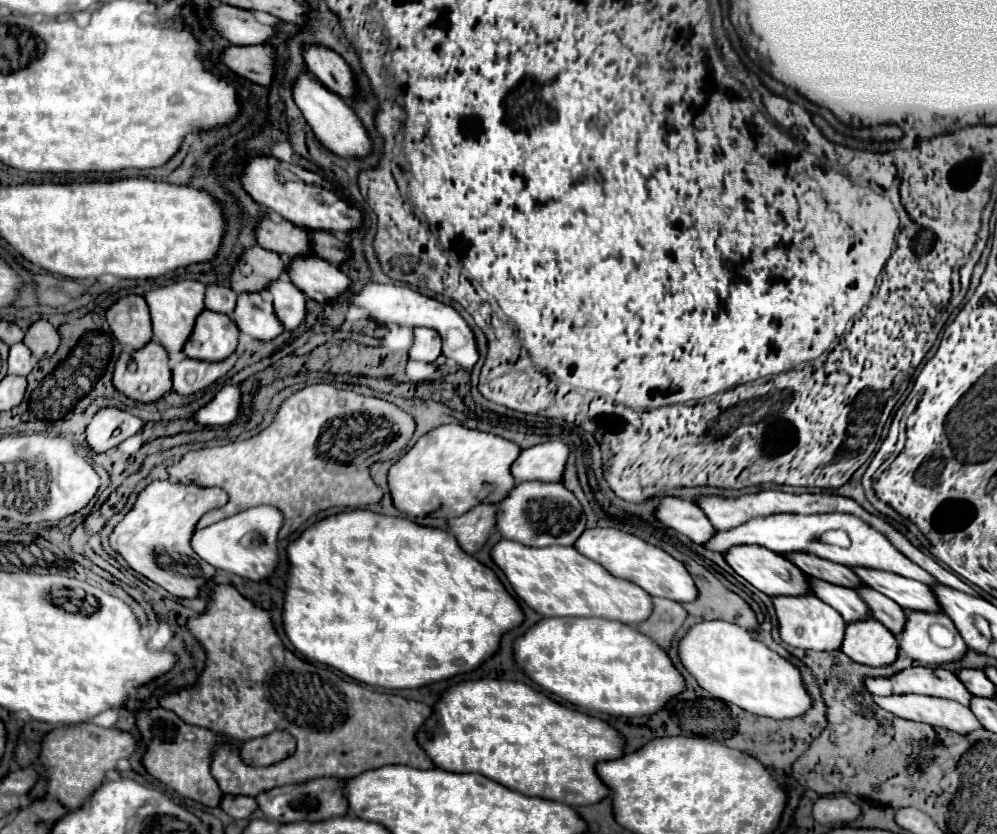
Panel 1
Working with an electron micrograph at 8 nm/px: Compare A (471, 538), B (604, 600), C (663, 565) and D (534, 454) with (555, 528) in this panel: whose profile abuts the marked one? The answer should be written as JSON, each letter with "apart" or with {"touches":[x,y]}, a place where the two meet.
{"A":{"touches":[495,516]},"B":{"touches":[538,546]},"C":{"touches":[580,536]},"D":{"touches":[538,479]}}

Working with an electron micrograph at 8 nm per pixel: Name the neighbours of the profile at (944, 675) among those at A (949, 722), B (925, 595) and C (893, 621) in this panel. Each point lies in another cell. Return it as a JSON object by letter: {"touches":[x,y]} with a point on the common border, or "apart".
{"A":{"touches":[921,694]},"B":"apart","C":"apart"}

